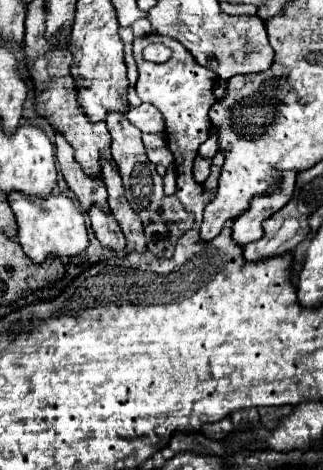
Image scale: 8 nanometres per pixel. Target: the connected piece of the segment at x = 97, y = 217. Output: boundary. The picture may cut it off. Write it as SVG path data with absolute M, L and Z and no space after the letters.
M90 208L90 220L92 220L92 230L96 238L104 248L114 252L122 252L126 248L124 234L112 214L104 214L100 208Z

